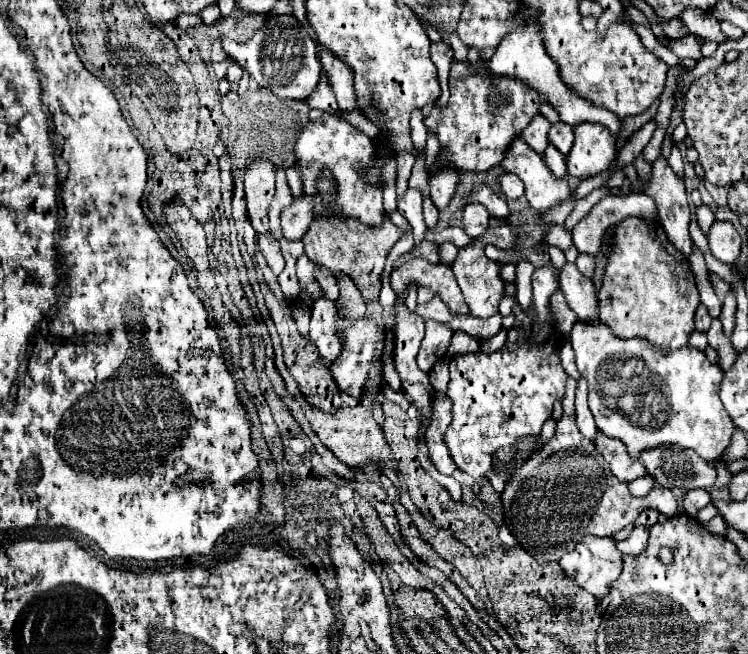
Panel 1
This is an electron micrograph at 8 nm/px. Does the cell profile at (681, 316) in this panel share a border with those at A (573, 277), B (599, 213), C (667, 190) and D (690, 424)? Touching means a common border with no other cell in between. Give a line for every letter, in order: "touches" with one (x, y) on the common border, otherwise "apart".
A: touches (598, 306)
B: touches (639, 216)
C: touches (670, 240)
D: touches (638, 337)

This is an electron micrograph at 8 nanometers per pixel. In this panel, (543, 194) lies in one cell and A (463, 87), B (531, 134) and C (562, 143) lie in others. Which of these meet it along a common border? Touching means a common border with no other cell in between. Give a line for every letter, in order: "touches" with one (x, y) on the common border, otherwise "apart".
A: touches (508, 149)
B: touches (529, 146)
C: apart

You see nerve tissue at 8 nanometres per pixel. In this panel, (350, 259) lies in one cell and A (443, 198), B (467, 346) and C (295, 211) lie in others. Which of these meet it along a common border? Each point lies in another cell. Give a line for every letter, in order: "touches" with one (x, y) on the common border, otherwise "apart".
A: apart
B: apart
C: touches (307, 229)

